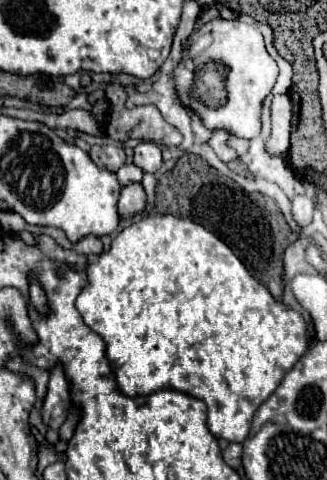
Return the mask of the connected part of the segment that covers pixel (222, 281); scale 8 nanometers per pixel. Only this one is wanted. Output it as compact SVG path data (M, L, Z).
M156 214L156 216L148 216L140 222L134 222L132 226L124 228L114 240L112 240L112 248L102 252L96 260L94 266L86 268L86 276L88 282L82 288L82 292L76 298L76 308L82 314L82 320L86 322L88 328L92 328L106 344L106 358L110 362L114 380L116 380L116 388L124 394L124 396L148 396L154 394L158 390L178 390L184 392L192 398L198 398L206 404L208 408L208 430L216 436L222 438L226 442L244 442L244 438L250 432L250 424L252 424L252 416L258 410L258 406L276 390L276 386L280 384L280 380L284 378L284 374L306 354L308 350L308 338L306 338L306 324L300 312L288 308L284 302L278 302L268 288L264 288L248 270L246 266L240 262L240 258L220 240L216 238L212 232L208 232L204 226L188 220L188 218L176 218L172 214Z

